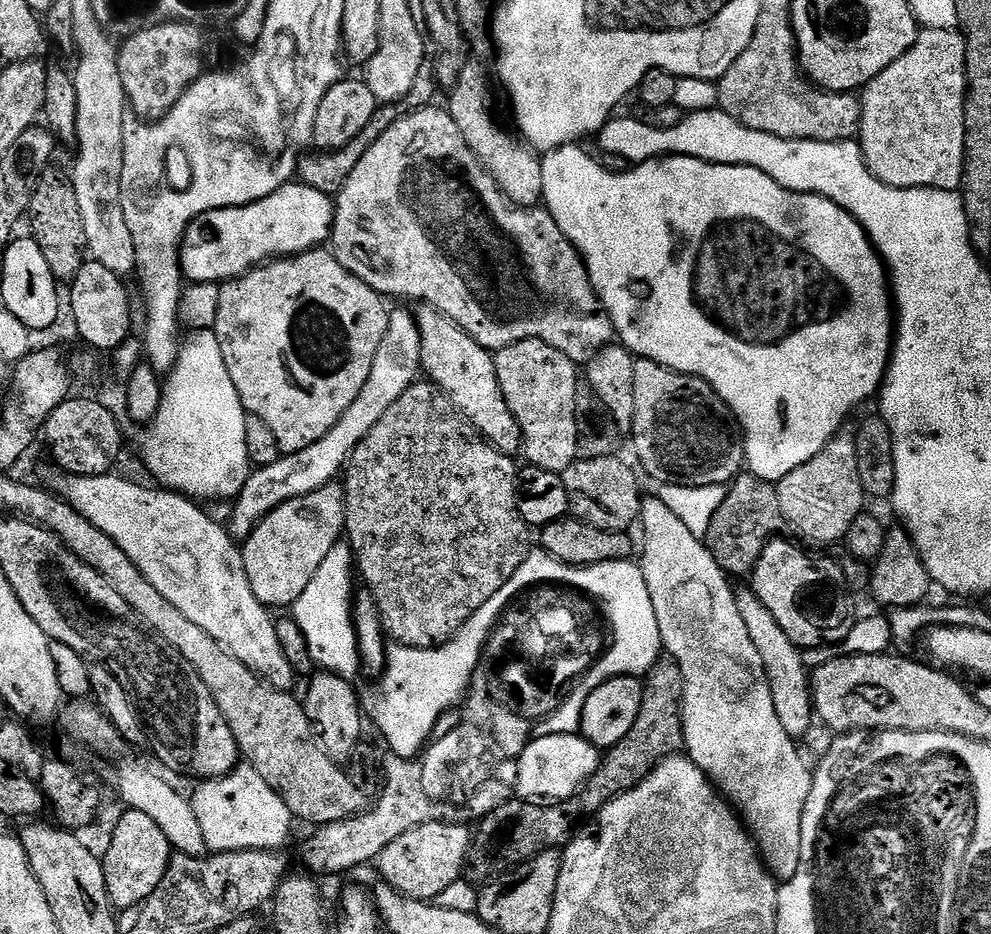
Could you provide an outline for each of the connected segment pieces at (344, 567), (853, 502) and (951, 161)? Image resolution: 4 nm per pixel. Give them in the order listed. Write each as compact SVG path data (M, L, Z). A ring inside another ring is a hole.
M341 542L330 550L326 562L318 566L318 574L310 578L310 586L302 590L302 598L292 605L291 615L302 628L310 648L313 665L325 672L351 677L352 659L358 656L356 629L354 627L354 595L352 596L352 576L354 580L354 557L352 545Z
M841 430L810 462L802 462L798 470L790 470L775 485L774 500L778 512L785 516L802 535L816 544L837 544L843 541L850 522L864 511L866 497L862 478L858 478L858 450L851 431Z
M924 28L902 58L864 85L858 143L868 169L886 186L959 189L964 180L967 49L959 31Z

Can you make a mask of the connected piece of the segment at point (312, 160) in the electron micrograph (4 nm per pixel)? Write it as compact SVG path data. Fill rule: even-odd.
M425 62L422 70L418 70L418 78L414 86L410 86L410 97L398 100L394 104L386 104L377 107L374 118L366 126L366 130L362 130L362 134L358 134L358 138L354 138L354 142L346 142L344 148L339 148L337 152L321 152L317 151L316 156L301 159L298 164L298 180L299 183L310 186L314 190L322 190L322 194L335 197L342 190L342 186L346 182L346 178L350 178L350 174L354 171L354 166L358 166L358 162L362 162L362 154L366 154L366 150L370 150L370 146L374 146L374 142L378 142L378 138L382 138L382 134L386 130L390 130L390 126L394 122L398 122L398 118L408 115L409 112L417 112L422 106L421 101L416 101L419 92L425 88L425 101L432 102L436 96L438 85L436 83L436 69L431 63Z

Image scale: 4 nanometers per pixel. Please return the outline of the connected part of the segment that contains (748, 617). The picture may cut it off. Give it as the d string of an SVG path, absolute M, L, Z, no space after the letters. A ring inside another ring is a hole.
M750 590L736 592L738 614L742 614L742 622L746 622L746 630L750 634L750 642L754 642L754 650L758 650L758 658L762 658L762 666L766 678L770 682L770 698L774 698L774 710L778 714L778 722L782 722L782 730L793 738L801 738L814 724L812 707L812 686L810 669L802 662L802 651L790 638L786 638L786 630L778 626L774 614L762 606L760 599Z

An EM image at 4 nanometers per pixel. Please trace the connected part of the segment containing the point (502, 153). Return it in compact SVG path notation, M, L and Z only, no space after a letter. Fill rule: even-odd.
M470 58L462 70L462 78L458 78L456 87L449 96L452 97L449 98L448 104L446 103L446 110L454 118L454 122L458 122L458 130L462 130L462 138L466 138L466 146L474 150L474 154L482 162L485 170L492 175L494 182L502 190L502 194L520 208L537 207L544 198L541 157L529 148L527 143L522 142L515 131L507 132L500 125L500 120L496 117L496 96L492 93L492 80L488 77L487 62Z

